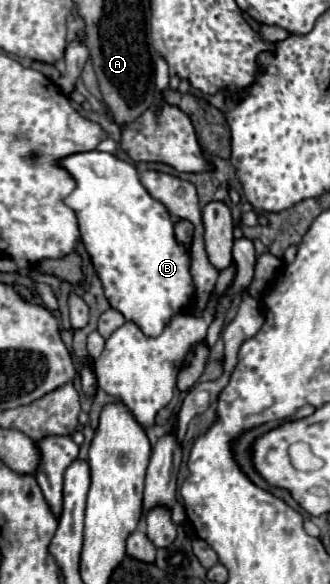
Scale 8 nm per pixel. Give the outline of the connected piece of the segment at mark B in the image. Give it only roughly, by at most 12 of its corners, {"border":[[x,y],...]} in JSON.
{"border":[[63,160],[111,308],[159,336],[191,256],[133,164]]}

